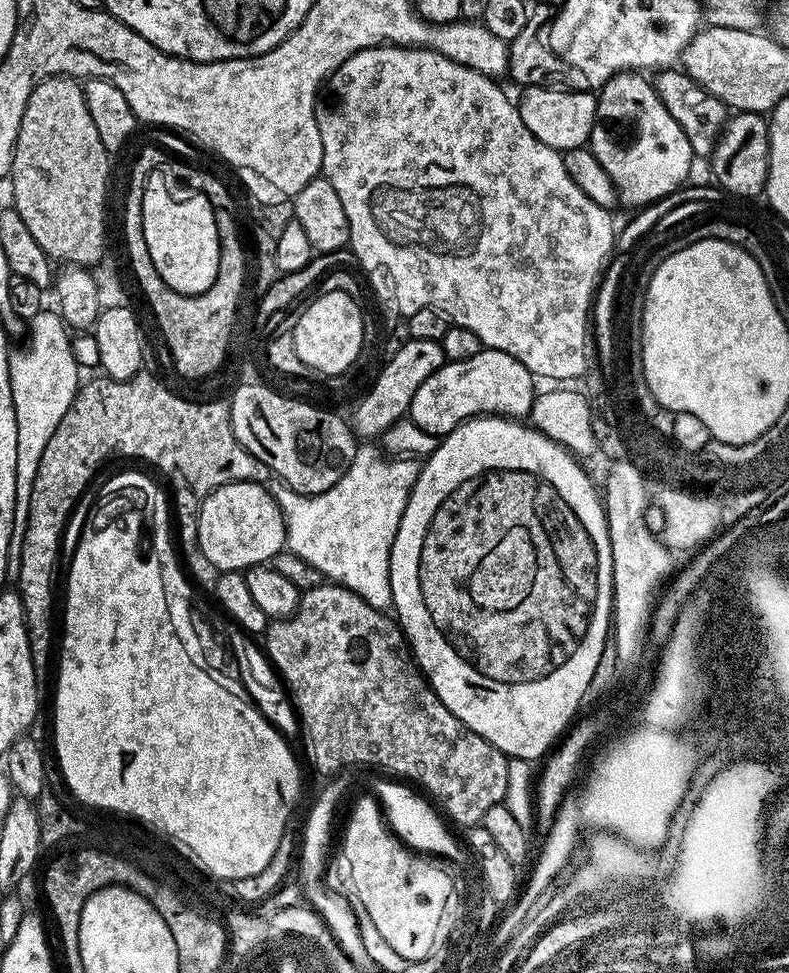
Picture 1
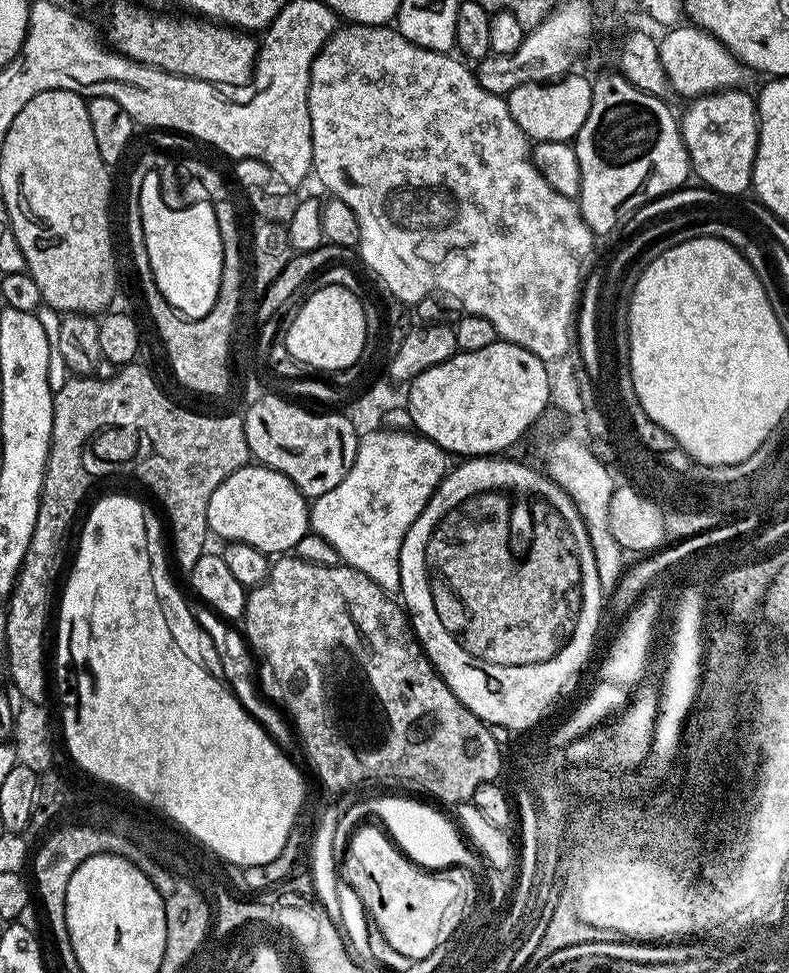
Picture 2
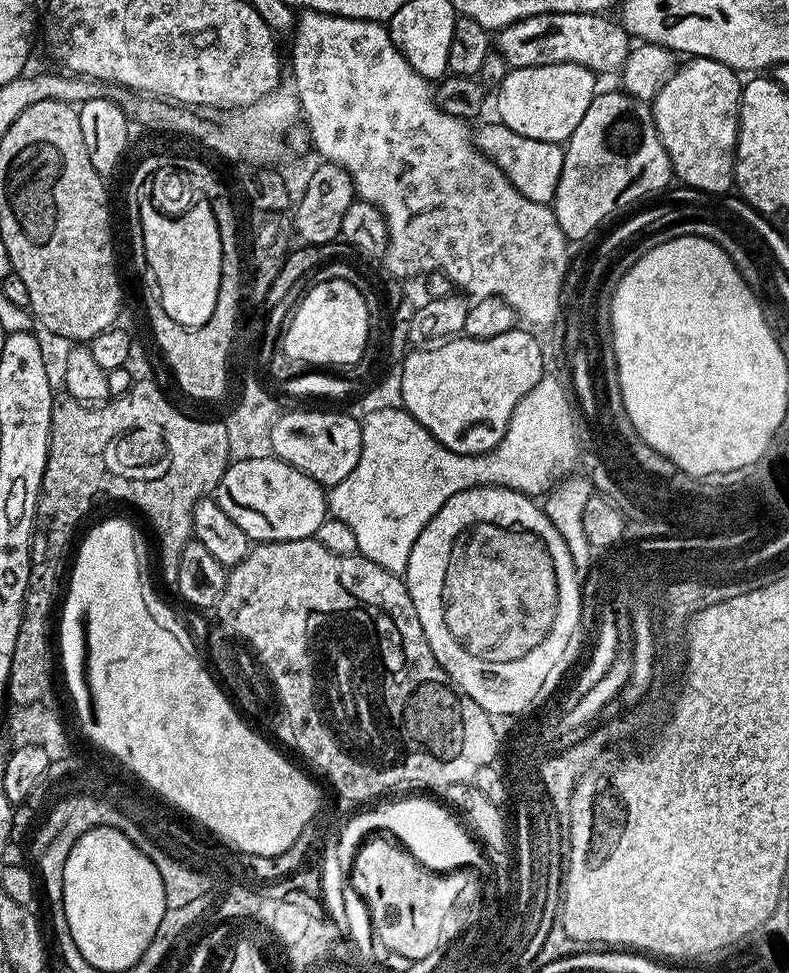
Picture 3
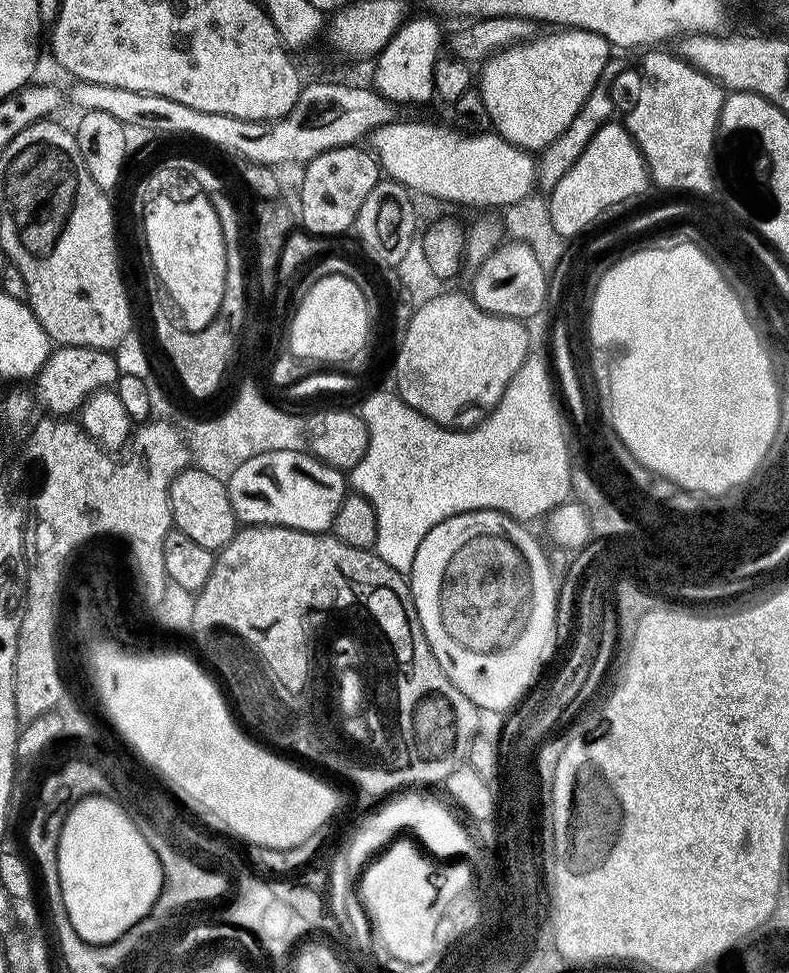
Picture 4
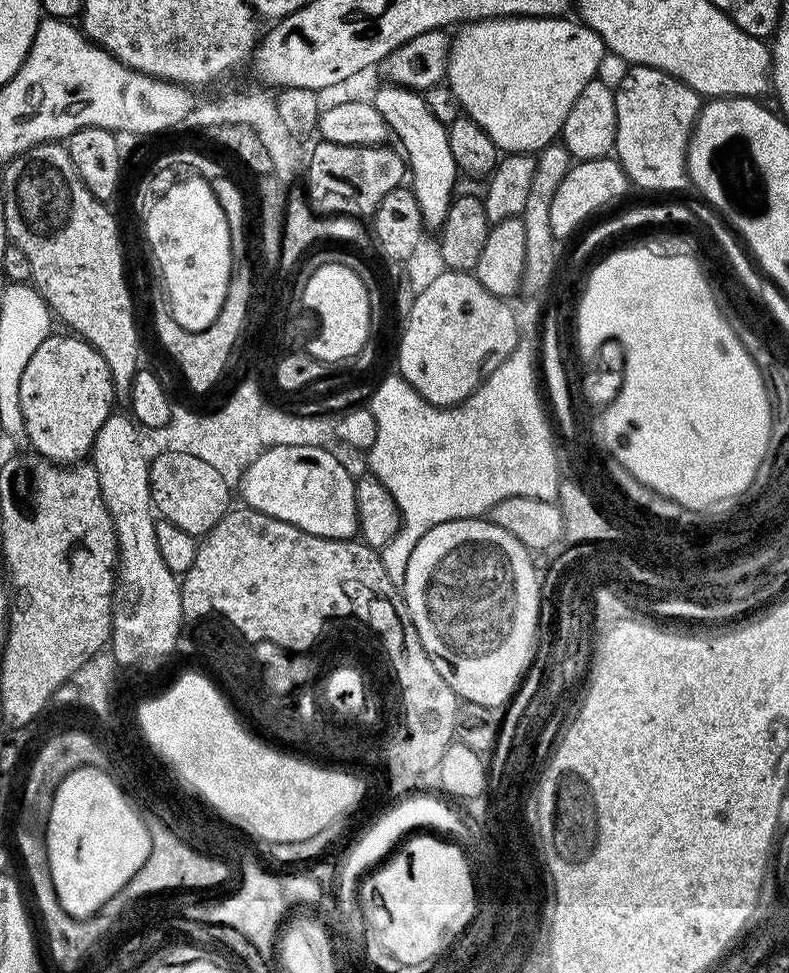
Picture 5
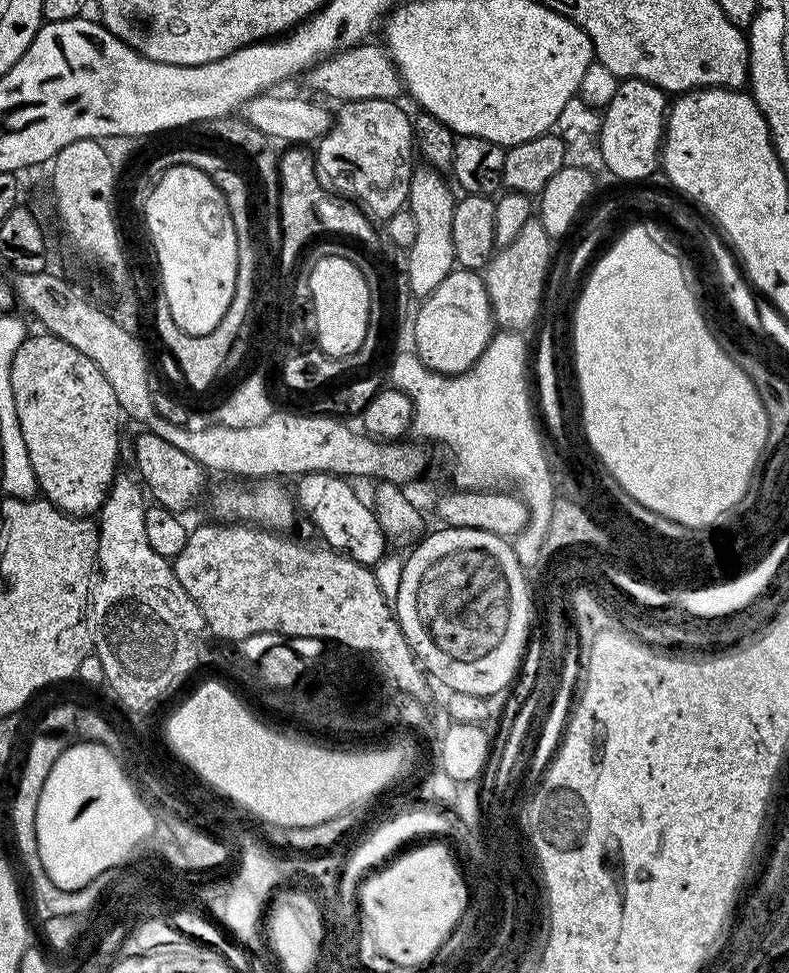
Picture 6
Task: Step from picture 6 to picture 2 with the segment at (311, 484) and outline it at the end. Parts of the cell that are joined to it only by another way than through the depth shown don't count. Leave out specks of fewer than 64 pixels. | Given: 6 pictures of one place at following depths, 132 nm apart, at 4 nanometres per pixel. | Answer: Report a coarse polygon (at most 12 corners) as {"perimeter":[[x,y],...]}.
{"perimeter":[[259,462],[210,494],[221,541],[288,554],[310,531],[310,504]]}

